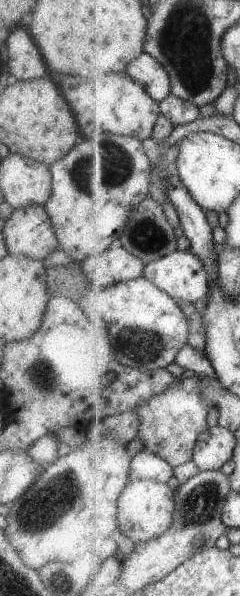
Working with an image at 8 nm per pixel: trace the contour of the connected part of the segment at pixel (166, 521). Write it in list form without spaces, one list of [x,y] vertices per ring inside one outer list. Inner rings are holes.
[[[131,480],[118,501],[119,531],[122,540],[139,542],[153,536],[161,536],[173,524],[175,517],[176,492],[167,484],[155,480]]]

